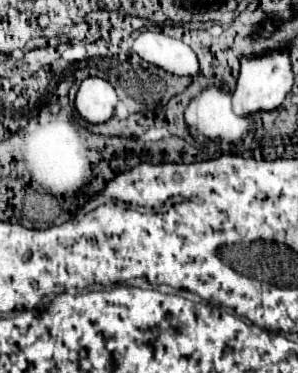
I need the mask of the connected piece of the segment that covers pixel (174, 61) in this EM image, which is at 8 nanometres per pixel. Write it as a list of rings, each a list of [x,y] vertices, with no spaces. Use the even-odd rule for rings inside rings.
[[[141,31],[133,41],[133,51],[147,63],[153,63],[173,75],[199,73],[199,63],[191,47],[165,33]]]

